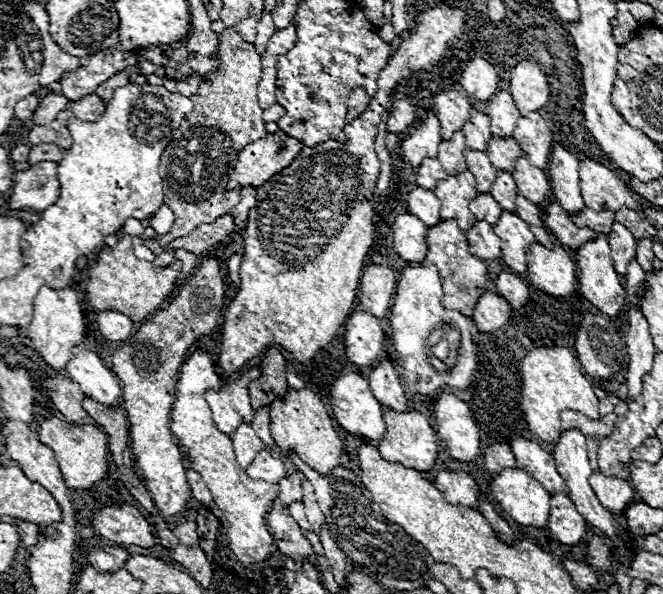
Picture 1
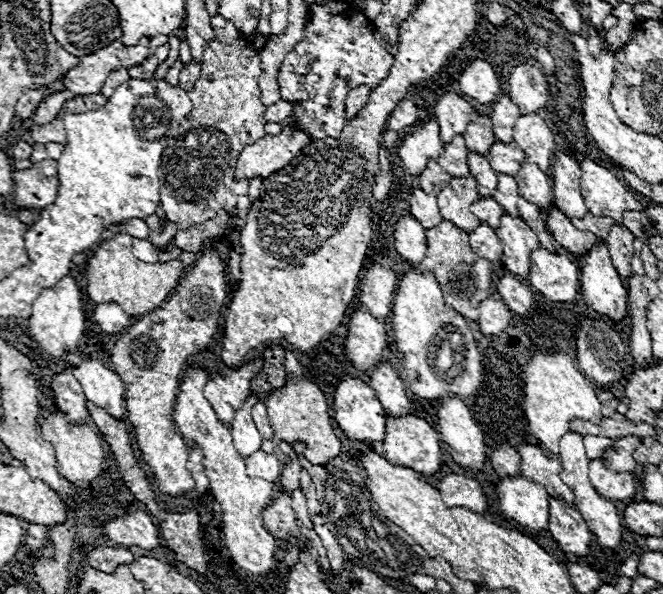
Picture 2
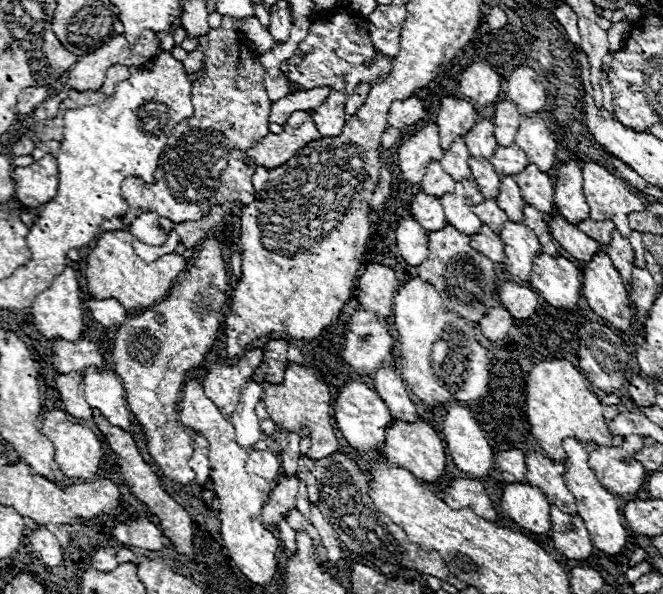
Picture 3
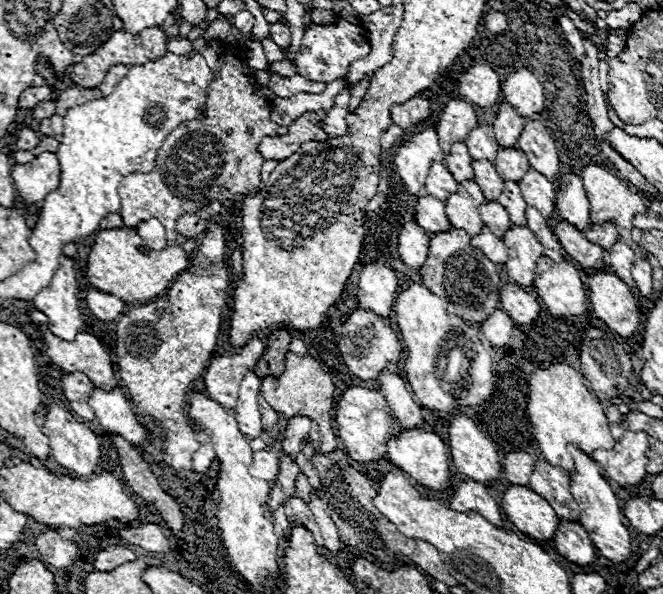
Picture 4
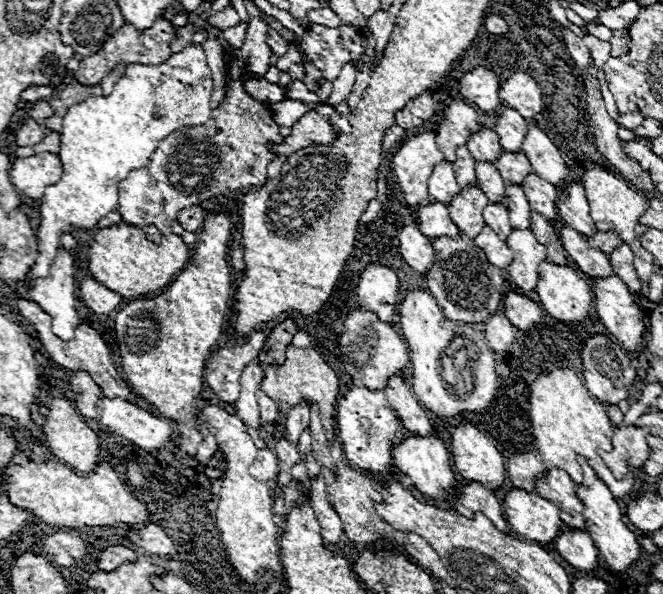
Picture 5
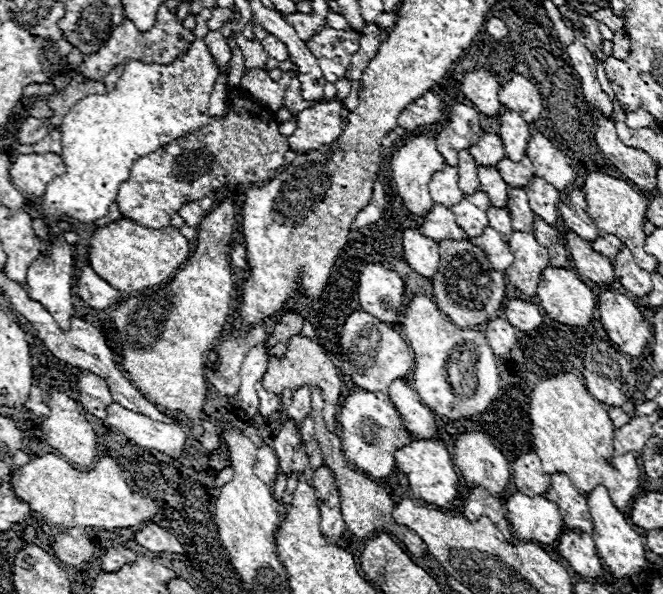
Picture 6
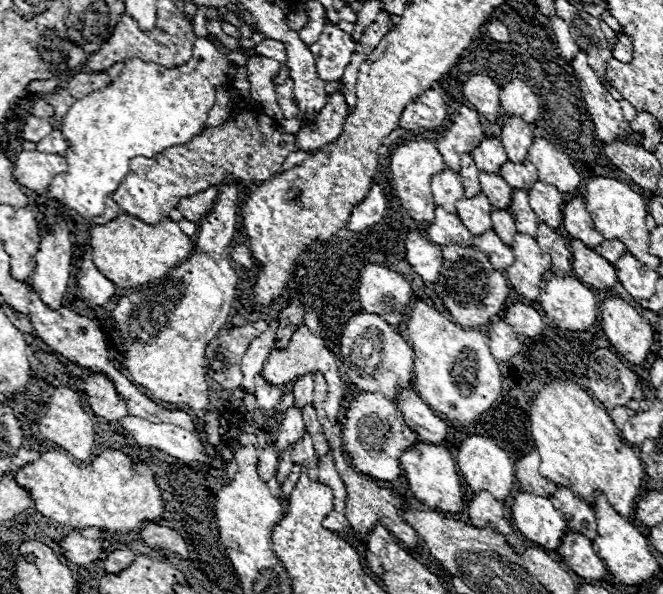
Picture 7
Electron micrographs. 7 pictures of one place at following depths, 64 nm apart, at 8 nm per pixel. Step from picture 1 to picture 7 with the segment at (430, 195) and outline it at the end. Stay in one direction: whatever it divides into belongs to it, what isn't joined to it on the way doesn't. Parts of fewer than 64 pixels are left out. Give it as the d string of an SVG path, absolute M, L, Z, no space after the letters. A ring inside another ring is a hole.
M436 206L434 222L426 228L426 234L434 244L440 244L440 246L444 246L444 244L472 246L472 240L474 240L474 236L458 220L458 216L446 212L442 206Z

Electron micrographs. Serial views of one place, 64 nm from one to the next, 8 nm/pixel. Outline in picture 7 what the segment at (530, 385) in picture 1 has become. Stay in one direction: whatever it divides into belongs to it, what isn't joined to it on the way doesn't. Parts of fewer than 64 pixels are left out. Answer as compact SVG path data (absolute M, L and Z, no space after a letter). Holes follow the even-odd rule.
M574 380L550 382L544 384L532 400L530 422L536 452L542 458L542 476L554 480L554 484L570 484L588 504L594 502L594 490L602 490L612 508L634 522L644 466L638 454L620 442L618 428L610 420L606 408L594 402Z

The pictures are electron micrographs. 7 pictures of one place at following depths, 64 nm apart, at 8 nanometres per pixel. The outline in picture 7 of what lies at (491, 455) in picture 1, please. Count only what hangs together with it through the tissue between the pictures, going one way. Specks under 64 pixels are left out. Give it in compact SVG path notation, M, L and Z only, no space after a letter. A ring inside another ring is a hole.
M530 452L522 456L516 462L516 478L520 482L520 488L528 494L534 496L550 496L556 492L556 484L550 482L548 478L542 478L538 468L540 468L540 456L536 452Z

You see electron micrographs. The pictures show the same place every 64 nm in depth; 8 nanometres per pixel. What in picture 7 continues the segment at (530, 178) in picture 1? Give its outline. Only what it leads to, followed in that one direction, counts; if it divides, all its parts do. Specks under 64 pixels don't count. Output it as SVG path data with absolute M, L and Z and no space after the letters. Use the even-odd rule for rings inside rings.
M534 182L534 186L528 190L530 196L530 208L534 210L534 214L548 224L550 228L560 228L562 224L562 194L544 182Z

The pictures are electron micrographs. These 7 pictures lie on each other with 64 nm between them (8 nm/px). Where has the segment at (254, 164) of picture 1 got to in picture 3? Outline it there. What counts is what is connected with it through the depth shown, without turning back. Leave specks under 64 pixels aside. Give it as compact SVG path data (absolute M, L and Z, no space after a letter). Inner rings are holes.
M294 112L280 134L264 136L260 142L254 144L254 148L246 150L246 156L258 168L262 166L274 170L286 164L302 146L318 138L322 136L316 130L316 124L312 124L312 118L306 112Z

